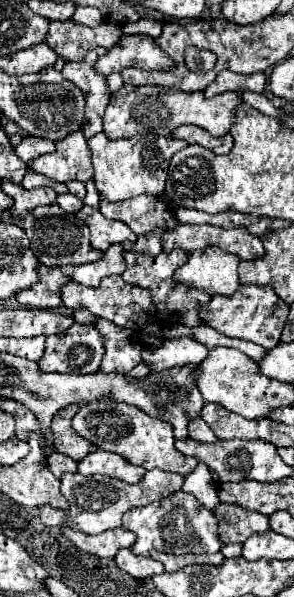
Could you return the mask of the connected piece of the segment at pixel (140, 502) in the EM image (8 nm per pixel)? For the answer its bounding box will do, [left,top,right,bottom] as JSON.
[40,469,184,535]

